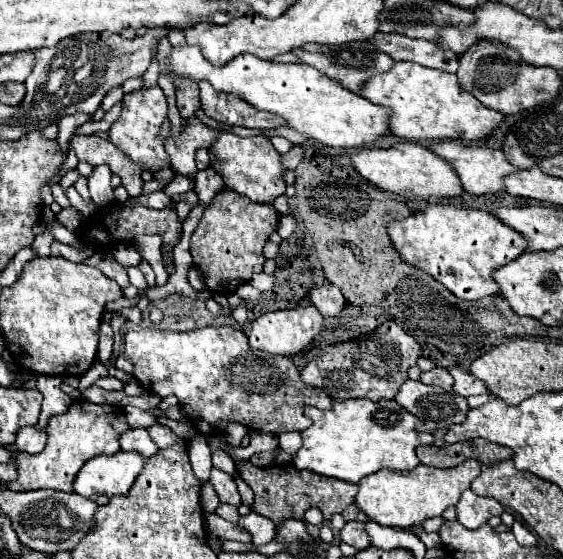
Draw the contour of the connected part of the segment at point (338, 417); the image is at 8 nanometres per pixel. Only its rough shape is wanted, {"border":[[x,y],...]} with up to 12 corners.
{"border":[[394,400],[316,410],[294,456],[358,484],[408,472],[434,444]]}

